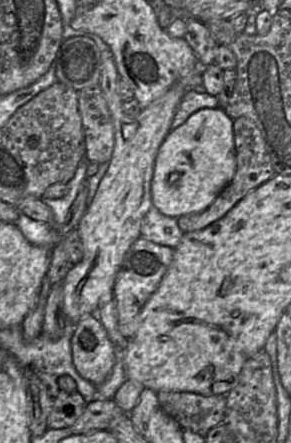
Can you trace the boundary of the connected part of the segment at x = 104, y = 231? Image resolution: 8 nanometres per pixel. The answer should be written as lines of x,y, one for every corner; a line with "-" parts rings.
91,37
96,41
101,53
100,88
107,101
113,120
115,144
109,168
100,182
96,195
88,205
76,229
83,246
83,258
68,270
63,280
65,314
68,320
74,324
77,324
85,314
97,313
101,305
114,298
116,276
124,256
131,245
141,237
140,230
143,219
153,206
151,182
158,150
172,130
171,124
181,99
189,91
201,90
202,88
202,67
199,62
196,68
184,68
164,95
144,108
138,116
130,117
126,115
123,110
124,101
119,93
119,74
115,66
113,53
110,47
100,37

